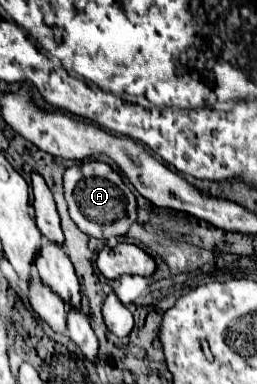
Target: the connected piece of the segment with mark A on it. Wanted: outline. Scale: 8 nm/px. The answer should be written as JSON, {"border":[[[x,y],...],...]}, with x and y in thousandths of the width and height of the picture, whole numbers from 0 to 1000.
{"border":[[[339,419],[284,430],[253,445],[253,518],[268,529],[268,560],[292,586],[377,622],[479,617],[510,581],[533,570],[533,523],[471,451],[393,419]]]}

